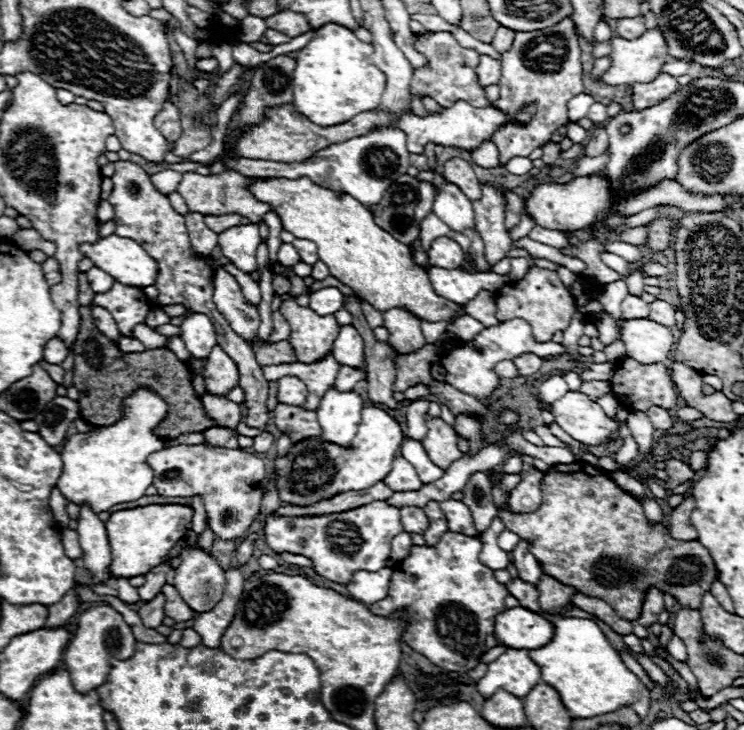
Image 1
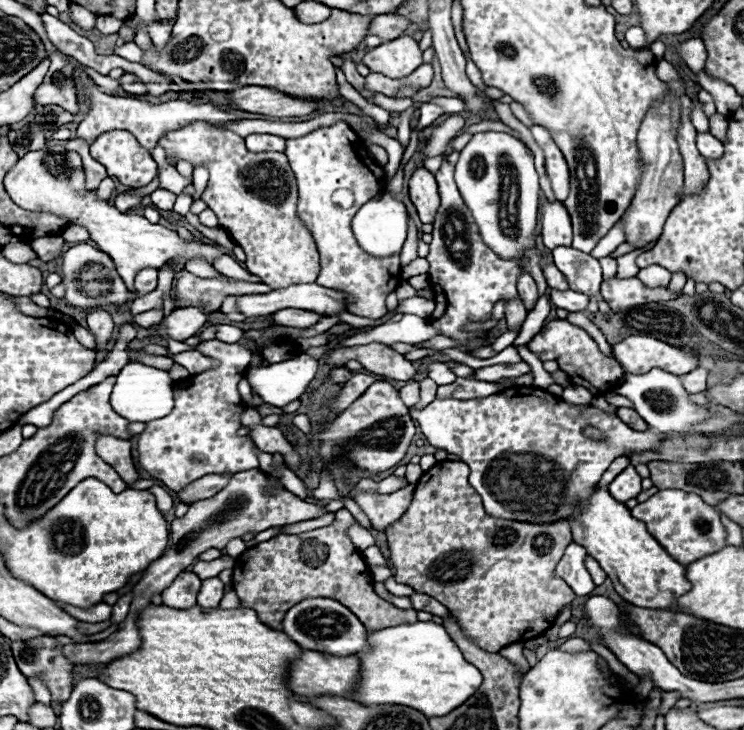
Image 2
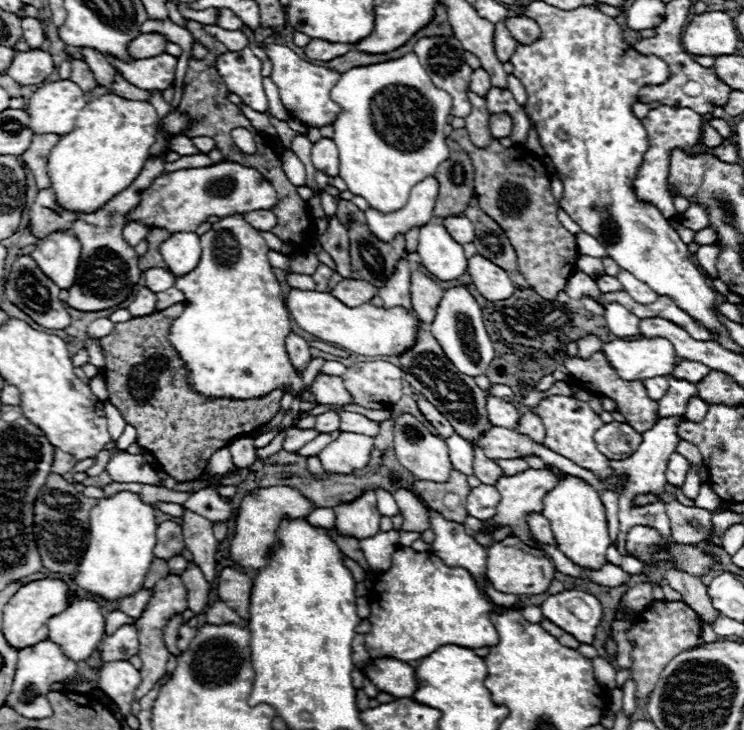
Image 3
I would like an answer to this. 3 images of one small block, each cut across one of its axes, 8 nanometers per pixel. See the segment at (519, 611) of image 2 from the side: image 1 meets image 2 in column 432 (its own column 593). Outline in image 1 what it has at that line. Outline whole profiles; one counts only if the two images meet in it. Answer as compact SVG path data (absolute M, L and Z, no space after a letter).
M580 460L572 464L550 466L542 478L540 490L542 504L538 510L514 514L506 500L504 508L498 512L498 518L510 532L518 534L520 540L530 542L530 552L538 560L544 574L576 588L586 596L604 600L620 618L630 622L640 618L644 596L652 586L672 594L682 608L700 608L702 594L710 590L712 582L718 578L718 572L708 550L698 540L690 540L688 544L672 540L666 526L650 526L636 498L624 492L608 474Z

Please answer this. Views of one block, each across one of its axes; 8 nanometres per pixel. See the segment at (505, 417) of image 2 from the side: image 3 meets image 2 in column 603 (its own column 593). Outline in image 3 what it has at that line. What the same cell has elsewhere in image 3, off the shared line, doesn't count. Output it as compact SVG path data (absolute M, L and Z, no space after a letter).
M550 396L548 400L540 402L538 406L530 408L530 410L536 416L540 416L542 424L546 428L546 440L544 440L546 448L552 448L554 452L560 452L560 456L564 456L568 460L574 460L580 468L586 468L586 470L594 472L594 476L600 478L600 480L608 480L614 474L612 468L608 466L610 460L602 452L598 452L598 448L596 448L594 432L596 432L596 428L600 428L602 420L588 406L588 402L576 400L572 396Z

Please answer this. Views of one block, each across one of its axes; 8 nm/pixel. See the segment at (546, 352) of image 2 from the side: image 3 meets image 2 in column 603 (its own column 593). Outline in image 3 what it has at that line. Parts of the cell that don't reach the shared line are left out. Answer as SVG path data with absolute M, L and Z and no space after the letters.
M594 352L590 358L580 358L580 356L564 356L564 366L566 370L576 378L576 382L598 396L606 396L616 402L618 412L626 418L626 422L636 430L636 432L646 432L658 422L658 402L648 398L646 388L640 380L622 380L616 370L610 366L610 362L604 358L604 352Z

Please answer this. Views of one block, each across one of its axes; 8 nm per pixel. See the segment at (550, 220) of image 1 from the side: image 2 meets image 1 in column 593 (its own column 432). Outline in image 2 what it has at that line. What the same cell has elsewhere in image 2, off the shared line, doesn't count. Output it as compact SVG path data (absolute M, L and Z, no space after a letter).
M418 168L410 178L410 200L414 202L418 216L424 224L432 224L438 206L438 184L434 180L434 174L430 174L426 168Z

